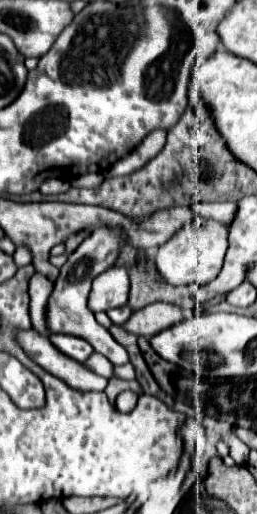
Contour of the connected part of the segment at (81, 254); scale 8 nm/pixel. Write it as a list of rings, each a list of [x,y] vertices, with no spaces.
[[[101,226],[97,230],[93,230],[93,234],[89,238],[85,238],[79,248],[67,258],[67,262],[61,268],[59,278],[55,280],[55,288],[53,294],[49,296],[49,304],[47,304],[47,324],[49,324],[49,332],[59,332],[59,334],[71,334],[71,336],[79,336],[83,340],[87,340],[95,352],[103,354],[113,366],[121,366],[129,362],[129,354],[127,350],[113,340],[113,336],[109,334],[107,328],[103,328],[93,312],[87,306],[87,296],[91,290],[91,282],[95,276],[99,276],[101,272],[105,272],[107,268],[111,268],[121,252],[121,248],[127,244],[127,232],[121,226]]]

